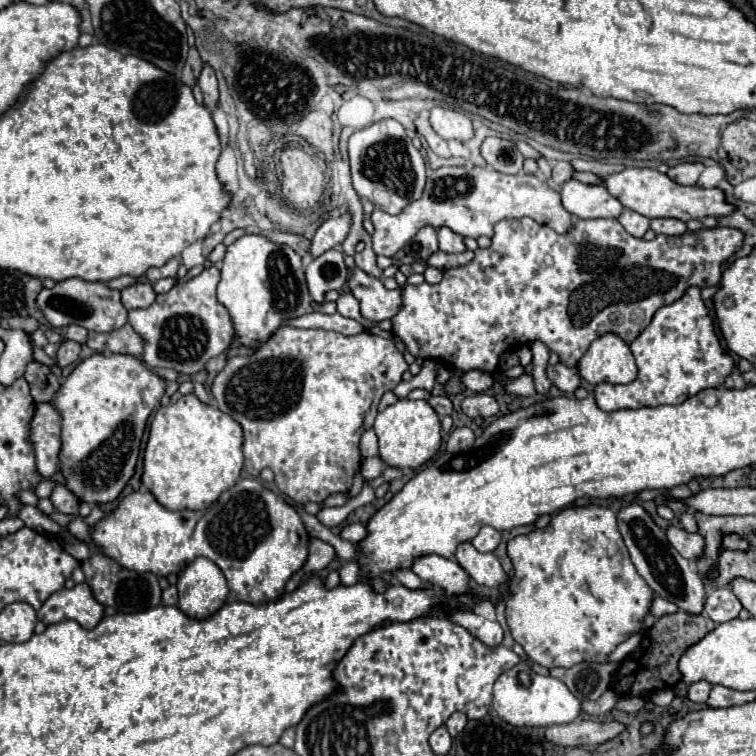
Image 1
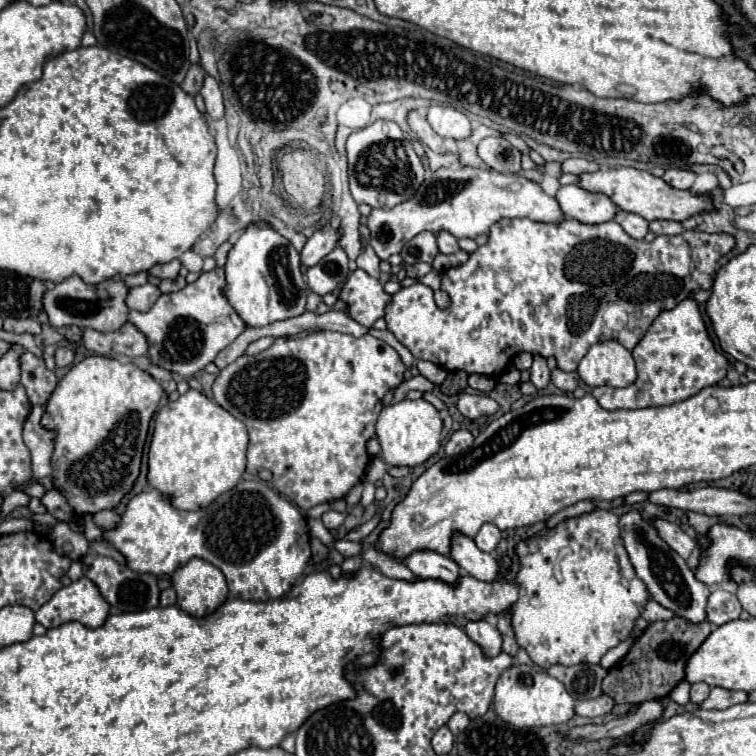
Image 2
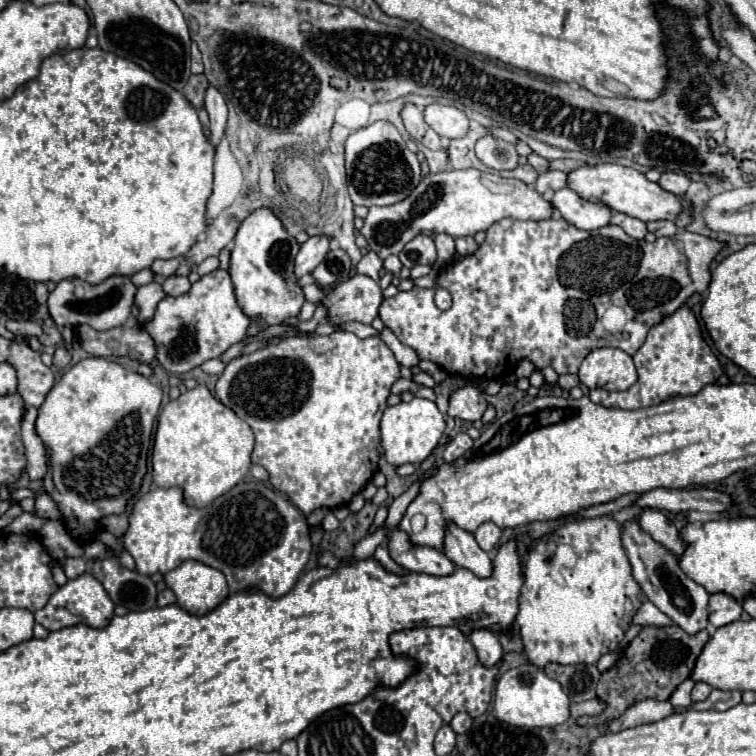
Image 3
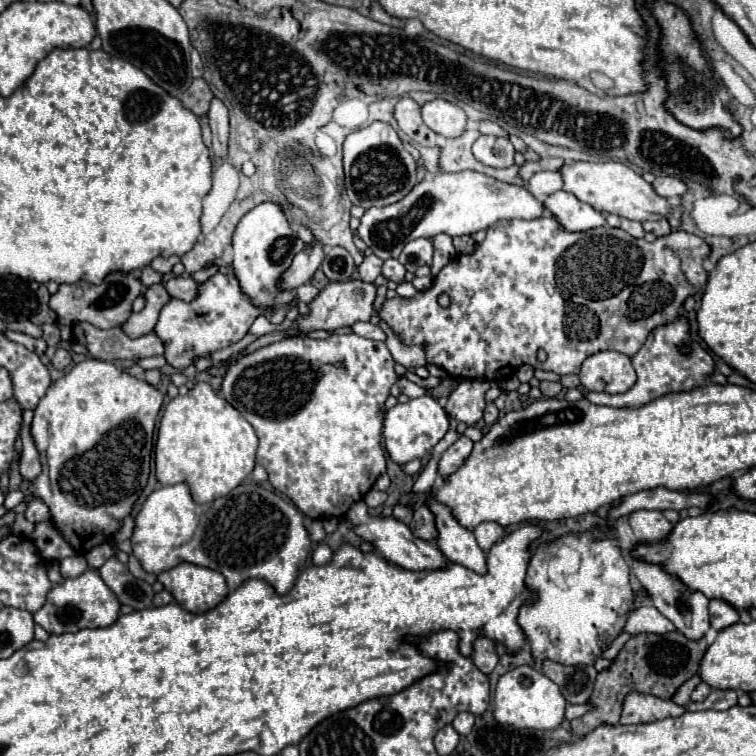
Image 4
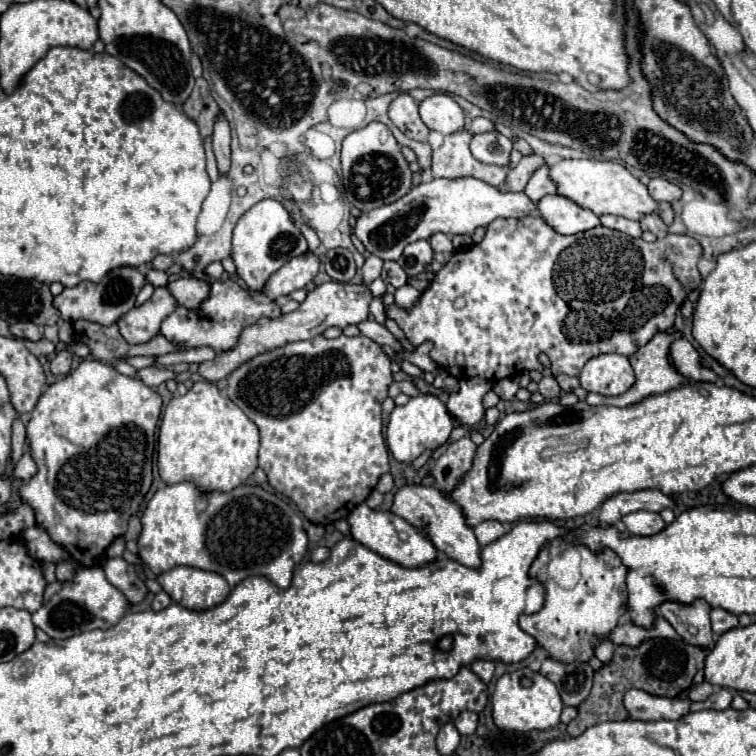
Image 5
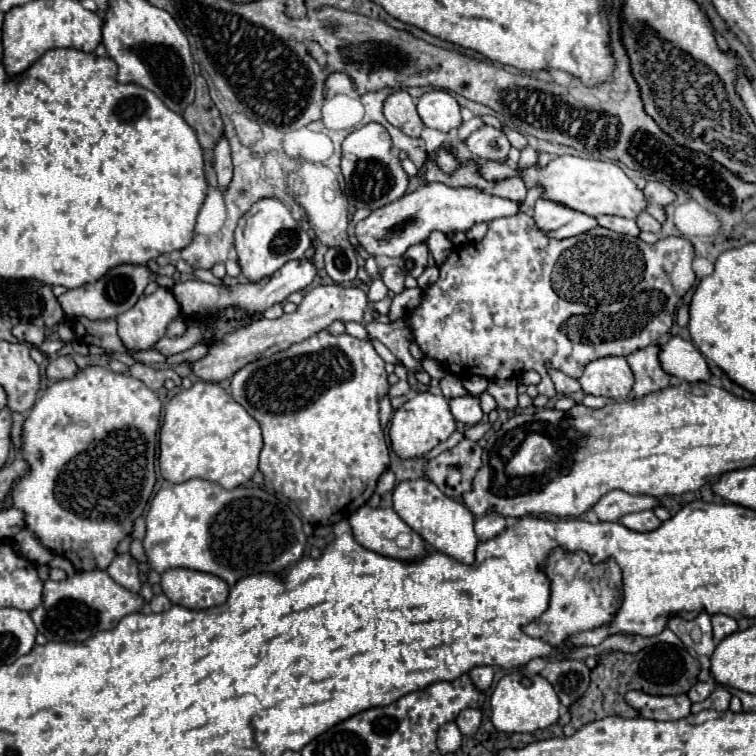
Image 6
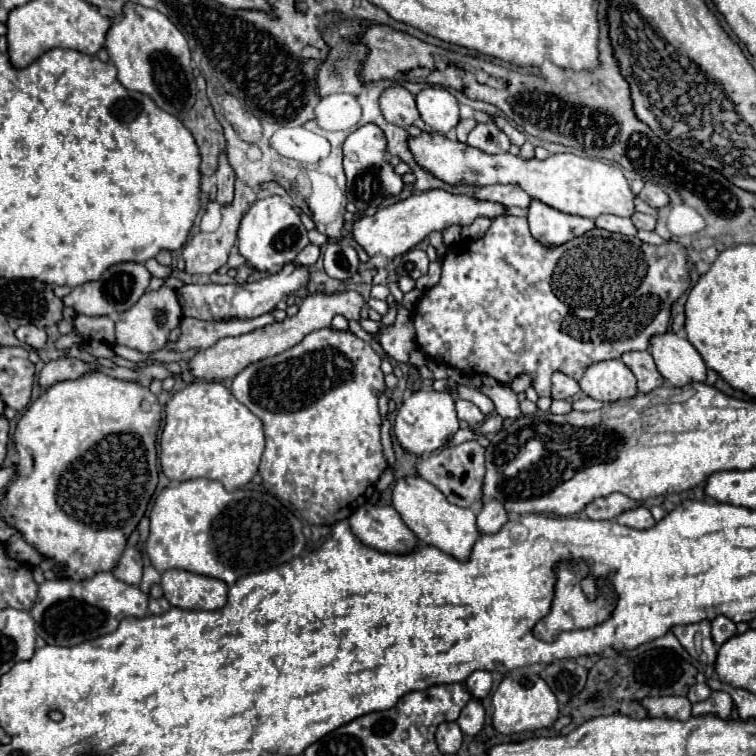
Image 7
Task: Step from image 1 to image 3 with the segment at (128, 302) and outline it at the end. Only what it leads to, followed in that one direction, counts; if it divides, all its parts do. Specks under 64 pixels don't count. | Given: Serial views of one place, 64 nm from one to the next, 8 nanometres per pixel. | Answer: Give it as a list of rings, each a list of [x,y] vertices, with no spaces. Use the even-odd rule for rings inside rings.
[[[156,282],[146,284],[146,286],[140,286],[140,288],[136,290],[136,296],[134,296],[134,304],[136,304],[138,310],[140,310],[138,318],[140,318],[140,320],[150,320],[152,314],[154,314],[154,310],[156,310],[156,306],[158,306],[158,302],[160,302],[164,296],[166,296],[166,294],[164,294],[162,286],[156,284]]]

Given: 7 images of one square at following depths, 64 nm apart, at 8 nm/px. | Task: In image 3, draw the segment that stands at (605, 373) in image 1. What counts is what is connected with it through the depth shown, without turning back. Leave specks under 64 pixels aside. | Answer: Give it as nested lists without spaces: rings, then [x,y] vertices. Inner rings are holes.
[[[594,348],[578,370],[580,382],[590,390],[628,390],[636,382],[632,356],[620,348]]]

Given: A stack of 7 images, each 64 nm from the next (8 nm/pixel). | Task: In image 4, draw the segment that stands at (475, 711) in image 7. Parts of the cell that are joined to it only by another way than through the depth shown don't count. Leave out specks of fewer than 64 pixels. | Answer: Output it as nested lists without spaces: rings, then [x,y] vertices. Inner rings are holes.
[[[460,712],[460,714],[454,718],[452,726],[456,728],[458,734],[470,734],[470,730],[472,730],[472,726],[474,726],[474,714],[470,714],[470,712]]]

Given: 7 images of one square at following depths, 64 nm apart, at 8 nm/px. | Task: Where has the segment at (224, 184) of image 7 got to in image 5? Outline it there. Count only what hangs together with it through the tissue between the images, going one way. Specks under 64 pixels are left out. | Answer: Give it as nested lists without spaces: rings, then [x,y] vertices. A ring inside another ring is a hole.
[[[218,112],[212,138],[214,138],[214,154],[218,160],[218,170],[226,172],[230,168],[230,126],[224,112]]]

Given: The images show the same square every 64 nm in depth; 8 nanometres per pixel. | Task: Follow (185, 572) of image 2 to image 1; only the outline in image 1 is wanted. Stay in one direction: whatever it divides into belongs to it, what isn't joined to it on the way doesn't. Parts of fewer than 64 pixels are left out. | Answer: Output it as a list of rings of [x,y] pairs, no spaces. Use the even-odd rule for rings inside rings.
[[[196,558],[178,578],[178,608],[202,620],[216,614],[228,598],[228,584],[220,568],[208,558]]]

